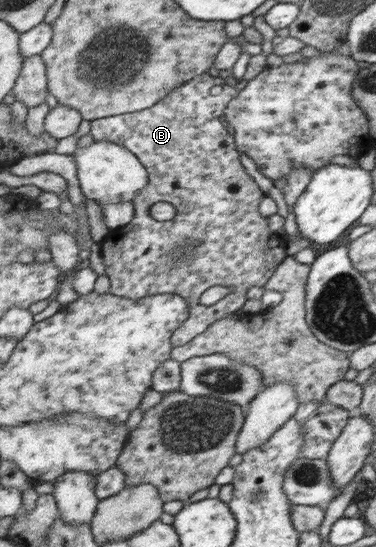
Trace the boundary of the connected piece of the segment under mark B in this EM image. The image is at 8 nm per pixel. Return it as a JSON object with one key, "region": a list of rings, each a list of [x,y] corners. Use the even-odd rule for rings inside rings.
{"region":[[[205,73],[173,89],[169,96],[151,108],[91,122],[95,141],[113,141],[136,153],[150,176],[149,184],[133,200],[136,218],[128,227],[110,230],[100,242],[106,274],[111,277],[113,284],[110,293],[131,299],[173,293],[188,300],[190,317],[172,336],[174,348],[191,343],[218,320],[241,310],[247,302],[246,293],[249,289],[254,286],[265,288],[288,257],[287,244],[279,235],[275,234],[275,240],[271,240],[273,232],[269,232],[269,217],[263,217],[259,212],[265,195],[259,189],[259,184],[245,172],[239,160],[240,151],[235,148],[236,136],[227,130],[221,120],[221,114],[238,94],[240,91],[233,88],[231,80]],[[217,284],[229,286],[232,291],[213,305],[199,304],[201,294]]]}

